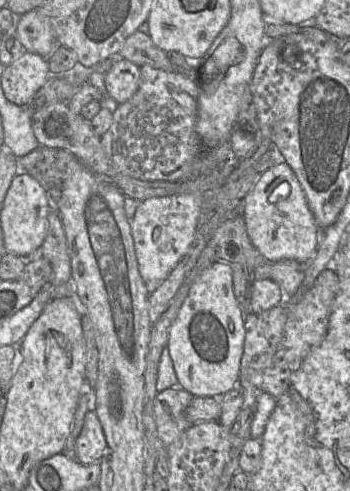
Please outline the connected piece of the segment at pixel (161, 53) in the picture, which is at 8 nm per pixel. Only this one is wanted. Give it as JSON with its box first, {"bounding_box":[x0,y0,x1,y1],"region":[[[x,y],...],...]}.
{"bounding_box":[119,30,182,72],"region":[[[140,30],[135,31],[126,39],[119,57],[139,67],[150,65],[167,72],[182,71],[170,61],[164,50],[155,45],[149,34]]]}

